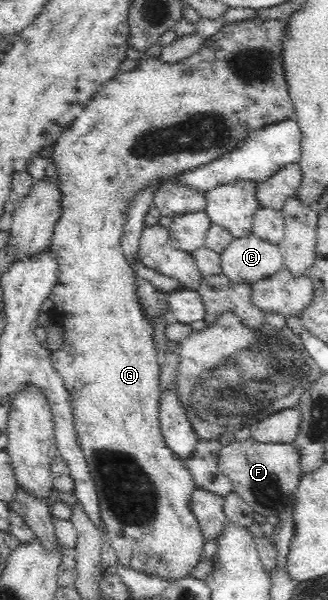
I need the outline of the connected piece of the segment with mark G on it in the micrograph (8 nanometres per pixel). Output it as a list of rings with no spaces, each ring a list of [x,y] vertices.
[[[256,16],[242,22],[222,25],[220,30],[205,40],[198,52],[192,56],[187,56],[184,60],[179,60],[177,63],[170,64],[158,57],[144,55],[137,60],[134,70],[122,72],[121,68],[118,68],[118,72],[114,72],[116,76],[104,84],[102,88],[98,88],[98,92],[86,102],[82,112],[78,112],[78,116],[70,122],[72,126],[66,124],[68,130],[64,130],[64,134],[56,140],[56,146],[52,148],[52,161],[56,162],[56,168],[58,168],[58,183],[56,185],[60,191],[60,210],[59,218],[55,222],[54,234],[50,238],[49,248],[51,252],[47,255],[56,261],[58,272],[55,273],[55,284],[49,296],[54,306],[45,313],[43,321],[50,321],[57,324],[58,328],[62,328],[62,346],[58,350],[51,351],[49,357],[54,370],[62,377],[69,396],[70,410],[74,415],[74,428],[97,488],[100,512],[107,530],[105,538],[110,542],[112,550],[117,556],[116,564],[164,580],[180,580],[180,578],[190,577],[192,568],[201,562],[200,552],[202,552],[202,546],[205,542],[202,534],[200,534],[198,520],[194,518],[194,513],[190,510],[191,493],[196,489],[194,481],[186,468],[185,461],[182,461],[165,444],[161,433],[159,404],[162,393],[159,389],[160,365],[157,363],[157,352],[153,341],[154,327],[152,327],[152,321],[148,319],[148,315],[140,305],[140,297],[138,297],[136,285],[134,285],[133,269],[122,251],[121,238],[124,221],[134,196],[140,190],[144,190],[148,186],[158,186],[158,184],[172,180],[175,174],[179,176],[181,172],[196,170],[198,166],[222,158],[222,156],[235,150],[244,139],[248,138],[252,131],[294,118],[293,104],[284,78],[284,51],[282,50],[284,50],[286,30],[288,30],[287,21],[262,20]]]

